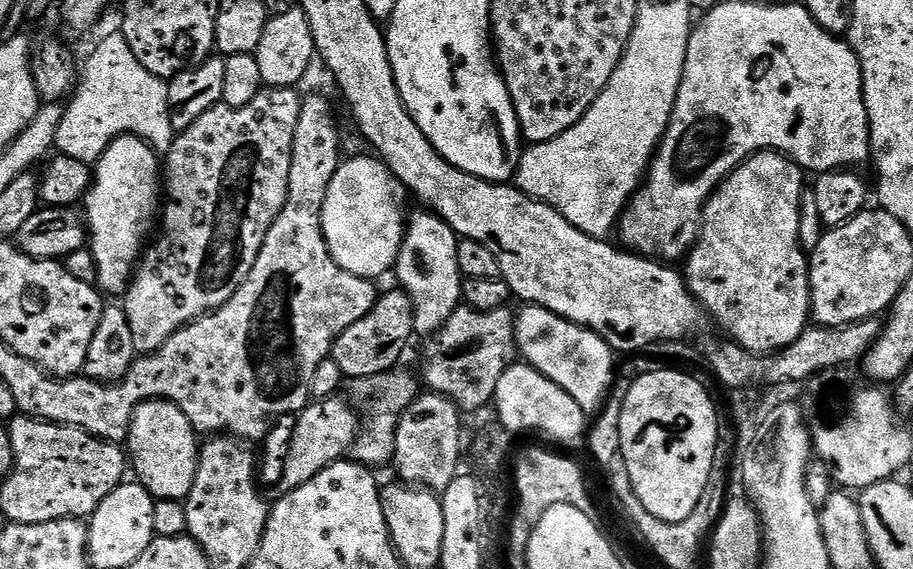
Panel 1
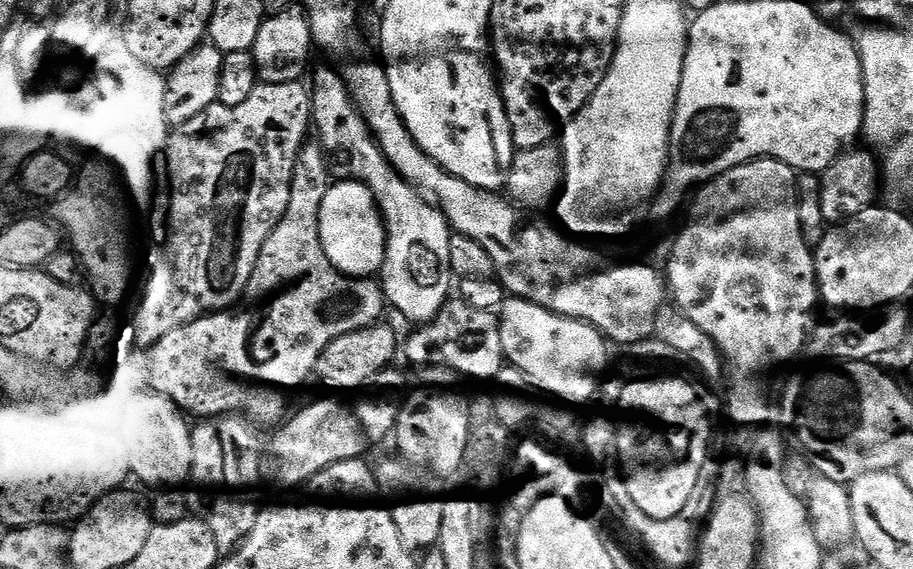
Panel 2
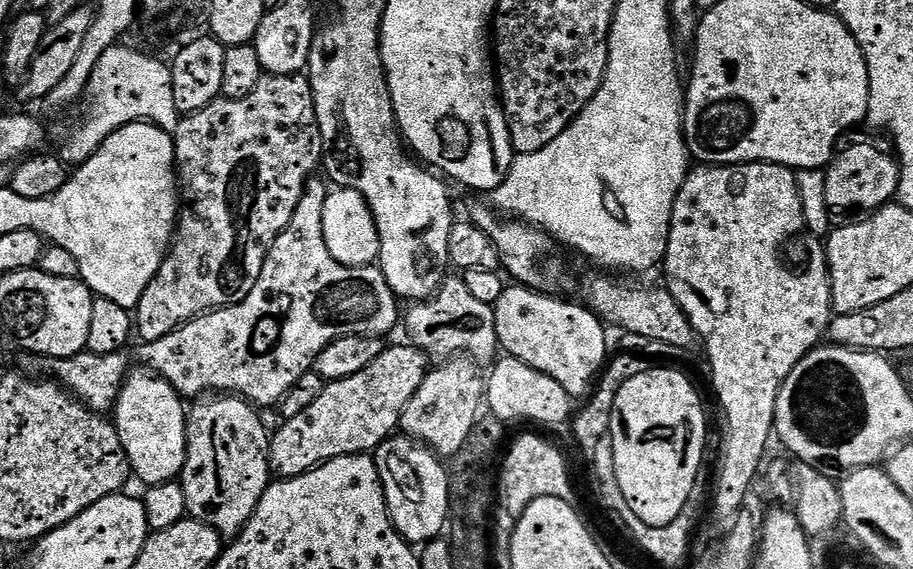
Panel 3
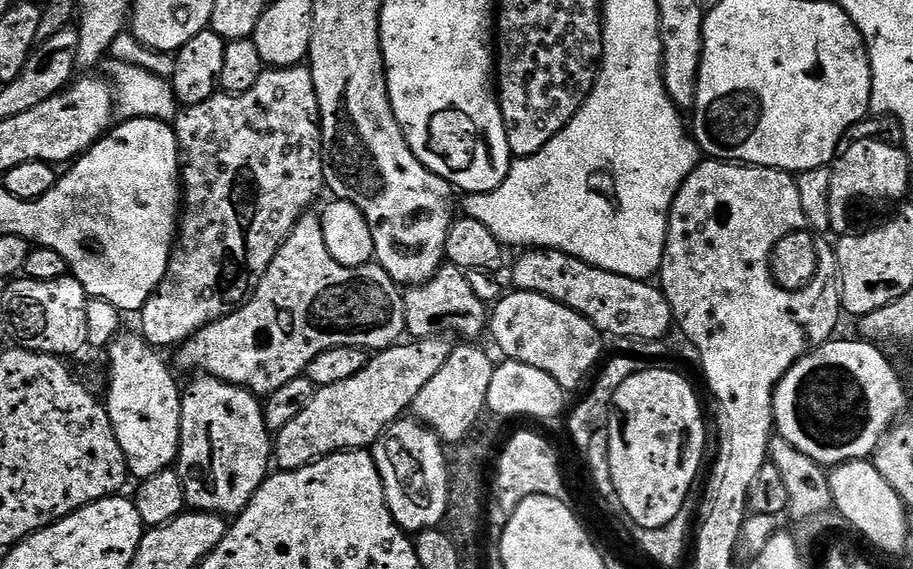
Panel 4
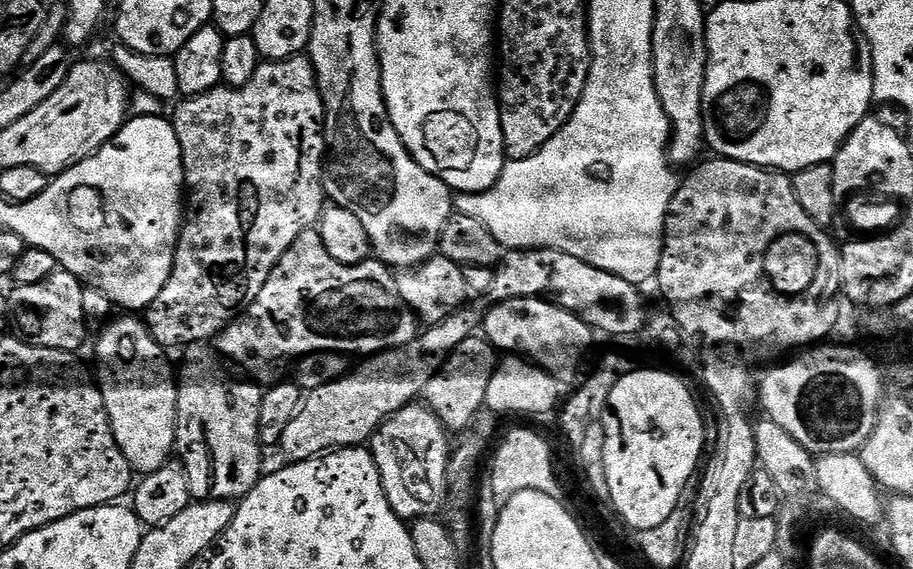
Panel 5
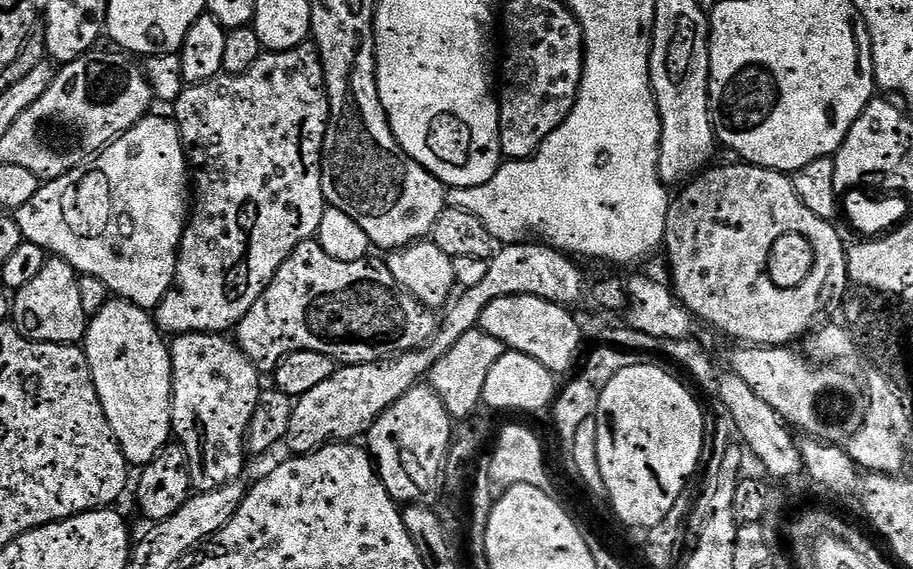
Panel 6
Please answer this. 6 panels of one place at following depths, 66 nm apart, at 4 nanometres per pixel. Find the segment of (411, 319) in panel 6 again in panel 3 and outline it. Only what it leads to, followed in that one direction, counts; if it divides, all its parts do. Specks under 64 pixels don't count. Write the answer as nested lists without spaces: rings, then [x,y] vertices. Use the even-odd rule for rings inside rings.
[[[313,178],[304,185],[304,193],[290,218],[290,222],[286,226],[286,230],[282,234],[278,234],[278,238],[270,246],[270,250],[264,259],[262,274],[258,274],[258,282],[254,282],[254,290],[250,290],[250,294],[246,294],[243,302],[233,304],[230,308],[217,308],[206,312],[203,316],[197,316],[196,319],[181,324],[179,328],[174,329],[173,332],[166,334],[162,338],[158,338],[152,344],[141,343],[139,345],[141,358],[149,364],[145,365],[155,375],[162,377],[165,382],[171,384],[172,388],[179,392],[181,397],[196,396],[195,398],[204,398],[209,394],[235,394],[247,400],[249,404],[259,406],[261,409],[268,408],[271,404],[276,406],[281,403],[281,400],[291,391],[292,387],[299,382],[299,379],[315,365],[318,354],[322,354],[322,350],[326,350],[326,346],[330,346],[335,340],[341,340],[344,336],[378,336],[384,338],[387,337],[387,332],[392,332],[395,328],[398,328],[402,320],[402,308],[399,308],[401,305],[398,303],[398,297],[390,290],[390,286],[386,282],[384,275],[380,273],[379,267],[348,268],[345,264],[339,264],[334,258],[334,254],[330,254],[322,230],[322,210],[326,206],[326,198],[330,188],[323,179],[321,180]]]

